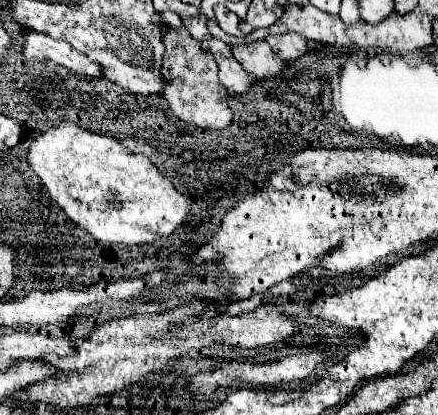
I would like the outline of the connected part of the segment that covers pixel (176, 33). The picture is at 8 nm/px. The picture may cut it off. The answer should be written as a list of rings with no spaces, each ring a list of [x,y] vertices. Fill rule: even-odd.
[[[184,27],[167,29],[163,34],[165,58],[161,66],[163,98],[173,114],[199,128],[225,128],[231,122],[231,110],[225,102],[229,92],[217,80],[217,64],[211,54],[203,52]],[[209,58],[209,62],[207,62]]]

